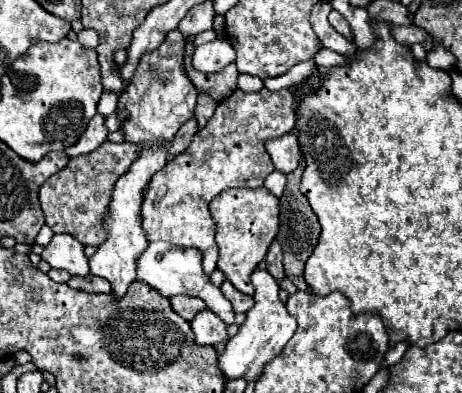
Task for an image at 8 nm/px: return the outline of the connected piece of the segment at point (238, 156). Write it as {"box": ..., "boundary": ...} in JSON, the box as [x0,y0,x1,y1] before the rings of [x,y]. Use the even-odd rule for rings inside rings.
{"box":[142,88,296,274],"boundary":[[[262,88],[260,92],[242,92],[234,90],[228,98],[224,98],[214,116],[208,120],[204,128],[198,130],[194,136],[192,144],[186,148],[186,152],[174,156],[162,170],[158,170],[152,180],[150,188],[146,192],[144,200],[144,212],[142,212],[142,222],[146,228],[146,238],[150,242],[154,240],[168,240],[176,246],[184,248],[198,248],[202,252],[202,266],[206,274],[212,274],[216,270],[216,260],[218,260],[218,246],[214,240],[214,220],[208,214],[208,204],[226,188],[258,188],[264,184],[266,176],[274,170],[270,154],[266,152],[266,140],[280,138],[286,132],[294,128],[296,114],[294,114],[294,94],[290,90],[278,90],[272,92],[268,88]]]}

